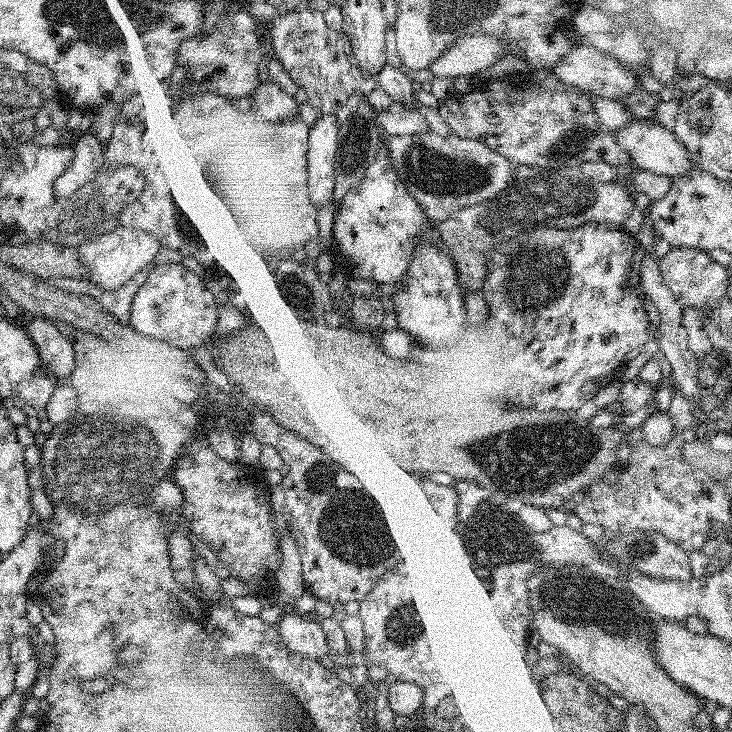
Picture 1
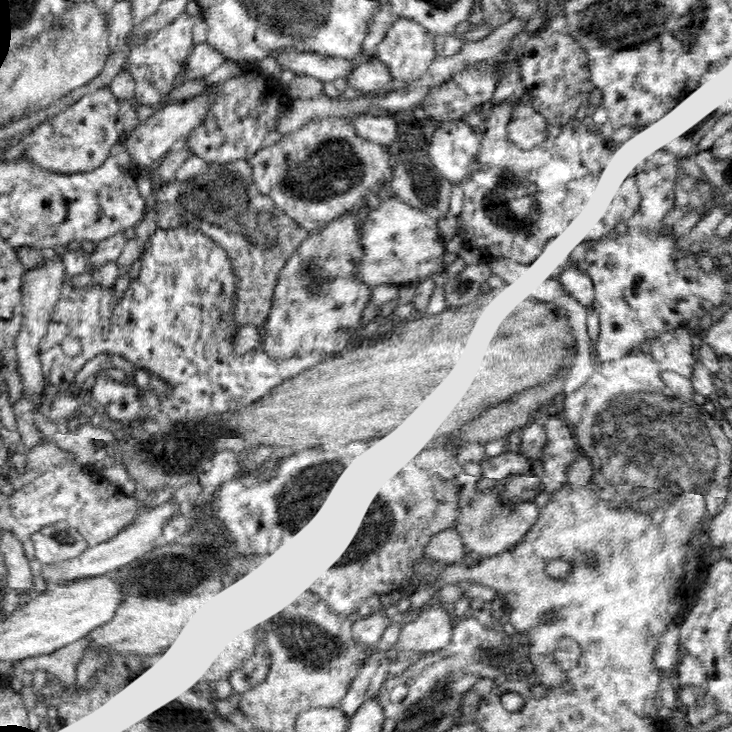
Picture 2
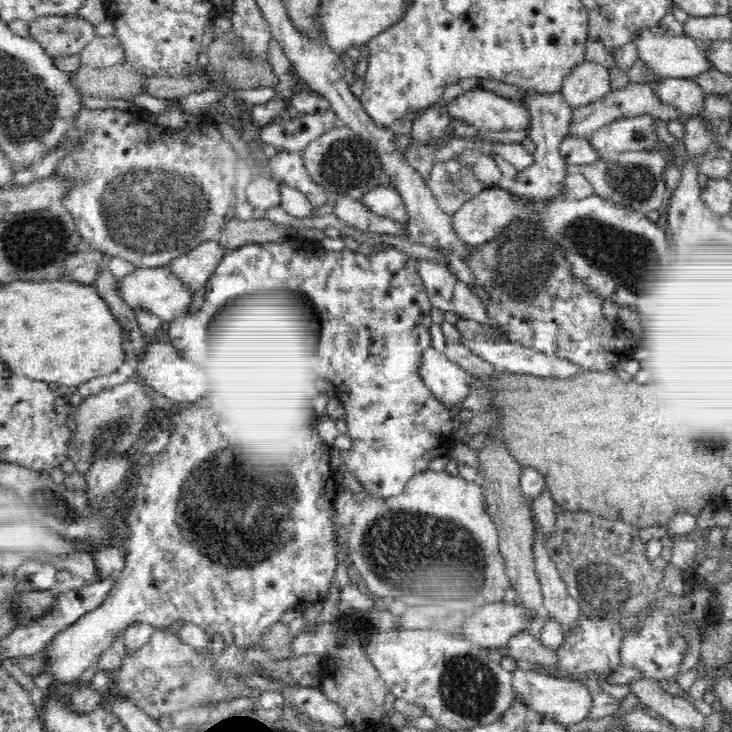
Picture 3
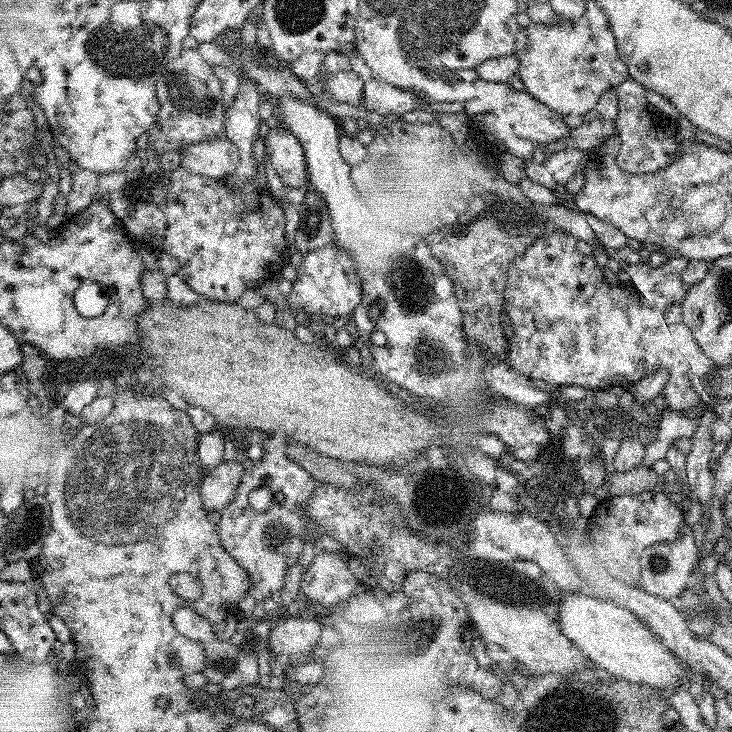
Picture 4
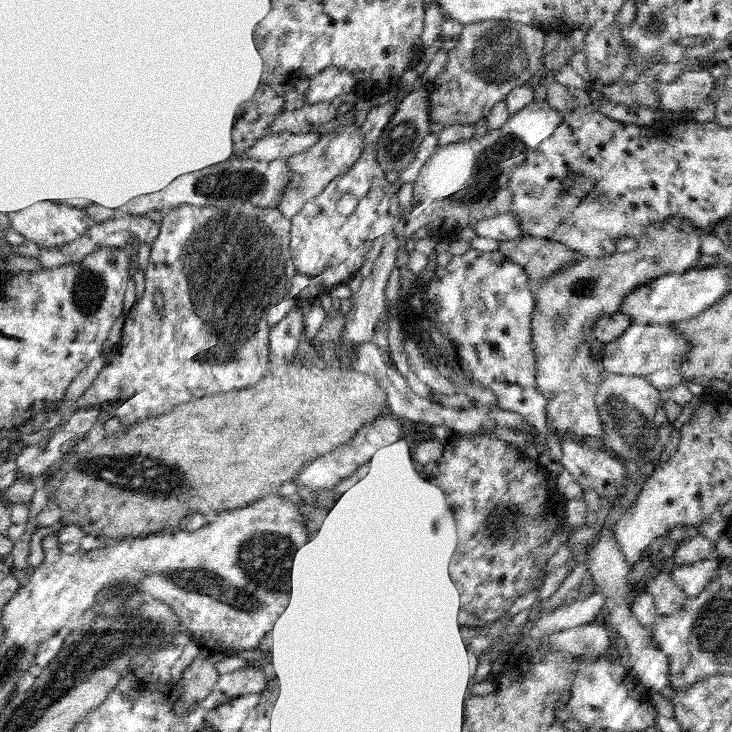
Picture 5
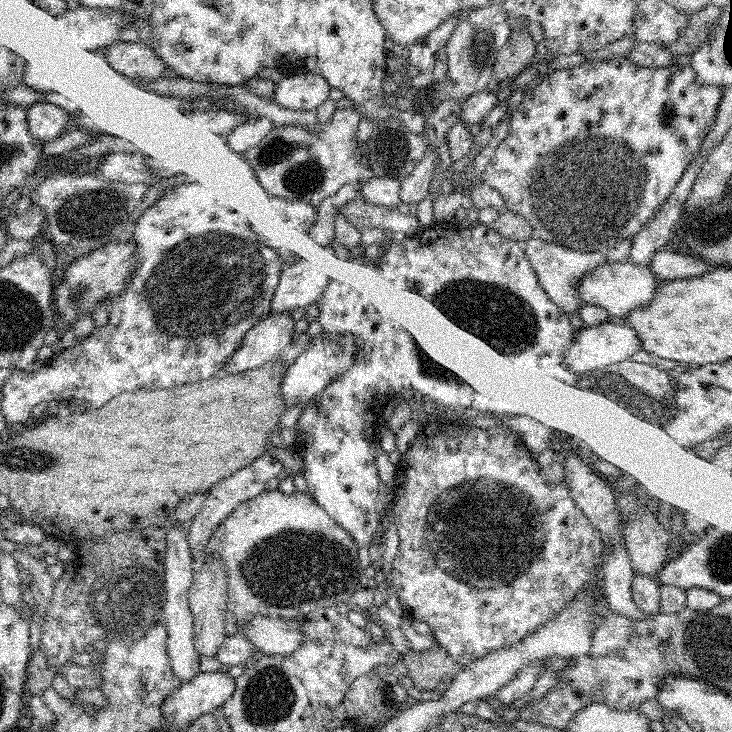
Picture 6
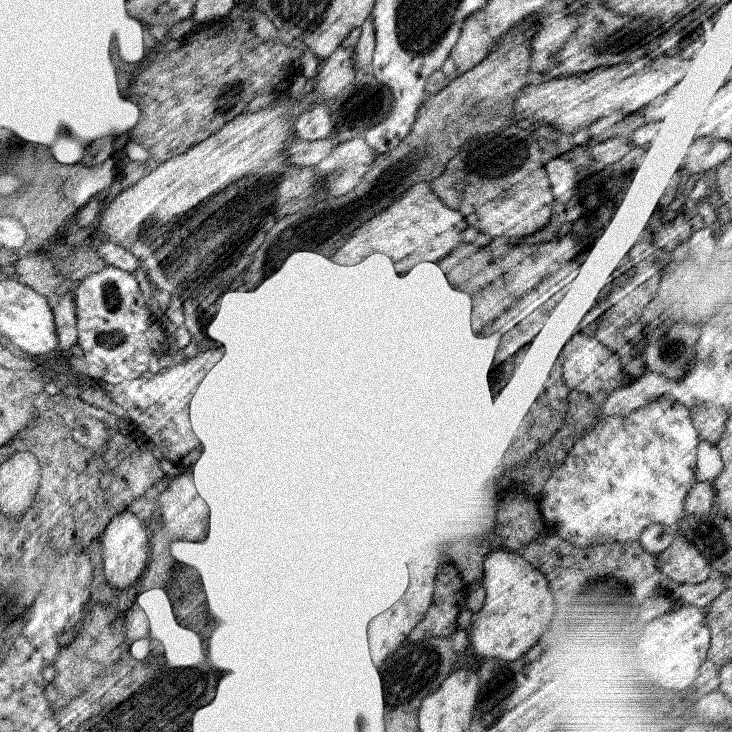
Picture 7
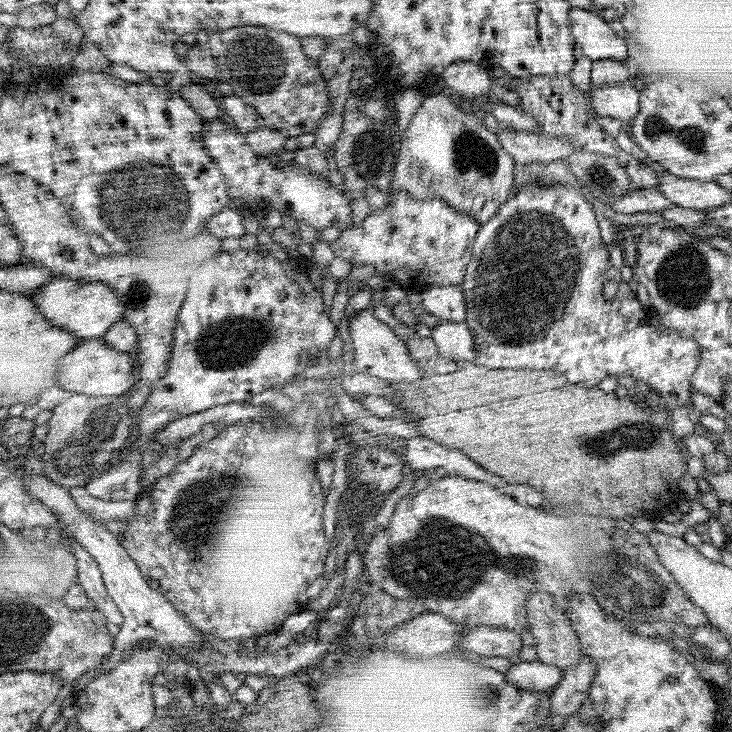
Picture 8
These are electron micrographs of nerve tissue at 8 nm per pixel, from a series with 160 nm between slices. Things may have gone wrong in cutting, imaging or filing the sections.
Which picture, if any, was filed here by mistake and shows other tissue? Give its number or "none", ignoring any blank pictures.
7

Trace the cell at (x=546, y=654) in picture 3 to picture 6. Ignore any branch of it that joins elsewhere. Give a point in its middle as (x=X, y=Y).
(x=236, y=649)

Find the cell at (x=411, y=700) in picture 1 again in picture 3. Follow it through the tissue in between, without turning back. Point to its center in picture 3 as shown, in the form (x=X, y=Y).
(x=564, y=702)

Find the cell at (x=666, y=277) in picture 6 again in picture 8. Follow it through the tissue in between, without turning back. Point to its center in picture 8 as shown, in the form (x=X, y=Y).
(x=25, y=281)

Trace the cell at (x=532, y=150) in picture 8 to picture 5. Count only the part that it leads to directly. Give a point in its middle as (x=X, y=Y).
(x=279, y=146)

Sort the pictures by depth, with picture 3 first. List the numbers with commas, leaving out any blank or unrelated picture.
3, 6, 8, 5, 1, 2, 4

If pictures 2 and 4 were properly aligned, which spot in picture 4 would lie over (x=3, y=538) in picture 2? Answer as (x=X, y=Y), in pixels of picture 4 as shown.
(x=712, y=570)

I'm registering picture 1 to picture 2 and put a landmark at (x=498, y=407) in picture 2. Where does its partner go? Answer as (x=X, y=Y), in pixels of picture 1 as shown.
(x=255, y=423)

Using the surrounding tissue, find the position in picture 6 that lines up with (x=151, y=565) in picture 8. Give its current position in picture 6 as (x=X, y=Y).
(x=563, y=578)

